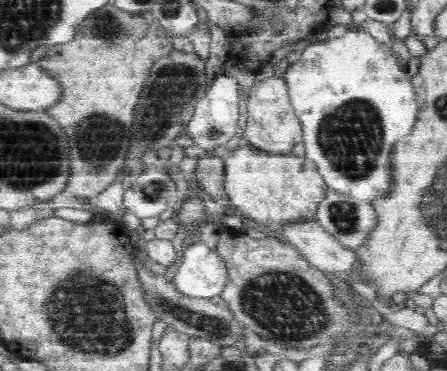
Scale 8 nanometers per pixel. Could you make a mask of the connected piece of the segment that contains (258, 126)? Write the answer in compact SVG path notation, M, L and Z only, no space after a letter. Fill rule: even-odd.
M277 58L270 62L248 90L248 117L246 127L243 128L243 137L244 140L248 140L248 146L255 149L274 154L288 154L298 142L302 142L304 134L301 122L295 113L294 103L291 102L286 78L282 74L279 78L274 72L276 62Z

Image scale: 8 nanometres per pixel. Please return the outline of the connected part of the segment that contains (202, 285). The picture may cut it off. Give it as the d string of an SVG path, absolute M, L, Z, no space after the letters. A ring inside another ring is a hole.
M198 239L185 247L182 262L171 282L183 295L210 299L224 288L224 263L216 251Z

